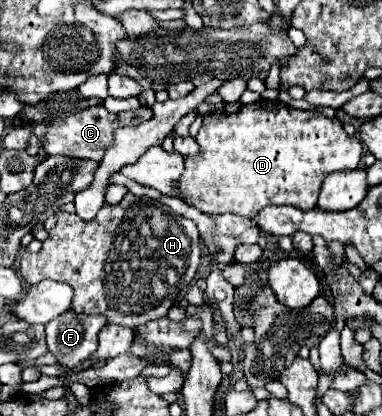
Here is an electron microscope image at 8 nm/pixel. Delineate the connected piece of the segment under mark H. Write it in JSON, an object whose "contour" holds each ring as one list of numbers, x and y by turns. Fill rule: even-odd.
{"contour":[[128,192,128,194,122,198,122,202,118,202,118,204,104,204,104,206,100,208,98,216,96,216,94,220,90,220,90,222,78,218,78,214,68,214,68,212,64,212,64,210,56,212,56,218,58,218,58,222,56,222,56,226,50,230,48,238,44,240,42,250,36,252,36,254,30,254,30,252,24,252,24,254,22,254,22,258,20,258,20,274,22,274,22,278,24,278,28,284,38,284,40,280,46,280,46,278,68,282,68,284,74,288,74,300,72,300,72,310,74,310,74,312,106,314,110,324,120,324,120,326,142,326,142,324,146,324,146,322,150,322,150,320,158,320,158,318,166,316,168,308,170,308,170,306,176,302,176,298,178,298,180,294,184,294,184,290,188,288,188,282,194,280,196,268,198,268,198,264,200,264,198,228,196,228,196,224,194,224,190,218,174,216,172,210,170,210,166,204,158,202,158,200,152,200,152,198,148,198,148,196,138,198,138,196,134,196,132,192],[158,282,162,282,162,296,152,296,152,288,158,286]]}

